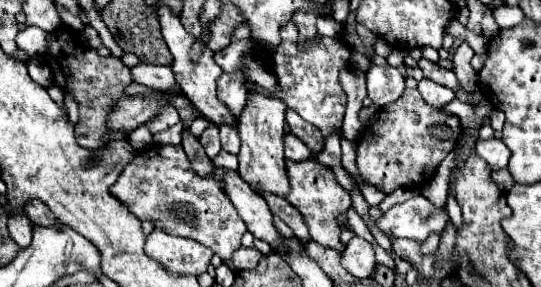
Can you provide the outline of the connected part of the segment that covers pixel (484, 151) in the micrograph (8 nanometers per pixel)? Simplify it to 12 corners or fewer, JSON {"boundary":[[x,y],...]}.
{"boundary":[[478,140],[476,154],[492,170],[508,166],[510,150],[502,140]]}

